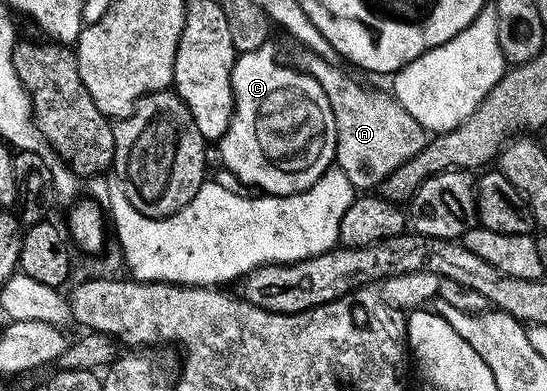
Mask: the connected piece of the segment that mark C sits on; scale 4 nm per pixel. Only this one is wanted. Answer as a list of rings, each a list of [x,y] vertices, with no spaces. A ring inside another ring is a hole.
[[[266,44],[266,45],[265,45],[265,46],[263,46],[263,47],[261,47],[261,48],[259,48],[259,49],[258,49],[258,50],[257,50],[257,51],[247,51],[247,52],[245,52],[245,53],[238,53],[238,55],[237,55],[237,57],[236,57],[236,58],[234,58],[234,60],[233,60],[233,71],[232,71],[232,72],[231,72],[231,80],[230,80],[230,81],[229,81],[229,85],[230,85],[230,86],[232,86],[232,88],[233,88],[233,119],[231,119],[231,120],[230,120],[230,122],[229,122],[229,127],[228,127],[228,128],[227,128],[227,132],[226,132],[226,133],[225,133],[225,134],[223,134],[223,135],[221,135],[221,137],[220,137],[220,139],[219,139],[219,145],[221,145],[221,163],[220,163],[220,165],[221,165],[221,166],[222,166],[222,167],[224,167],[224,169],[227,169],[227,170],[230,170],[230,171],[231,171],[231,173],[234,173],[234,174],[235,174],[235,176],[237,176],[237,177],[238,177],[238,178],[239,178],[239,180],[240,180],[240,181],[241,181],[241,182],[242,182],[242,183],[243,183],[243,184],[244,184],[244,185],[245,185],[245,186],[247,186],[247,187],[248,187],[248,188],[252,188],[252,189],[253,189],[253,190],[254,190],[254,191],[257,191],[257,192],[260,192],[260,193],[261,193],[261,194],[262,194],[262,195],[265,195],[265,196],[284,196],[284,195],[286,195],[286,194],[298,194],[298,193],[299,193],[299,192],[303,192],[303,191],[304,191],[304,190],[306,190],[306,189],[307,189],[307,188],[311,188],[311,184],[315,184],[315,180],[319,180],[319,176],[323,176],[323,175],[324,175],[324,174],[325,174],[325,171],[326,171],[326,170],[328,170],[328,169],[330,169],[330,167],[332,167],[332,166],[333,166],[333,165],[334,165],[334,162],[335,162],[335,159],[336,159],[336,157],[337,157],[337,133],[336,133],[336,132],[335,132],[335,116],[334,116],[334,115],[333,115],[333,113],[332,113],[332,112],[331,112],[331,104],[330,104],[330,103],[329,103],[329,101],[328,101],[328,100],[327,100],[327,92],[323,92],[323,88],[319,88],[319,80],[315,80],[315,79],[314,79],[314,78],[312,78],[312,77],[311,77],[311,75],[309,75],[309,74],[302,74],[302,73],[301,73],[301,71],[300,71],[300,70],[298,70],[298,69],[296,69],[296,68],[294,68],[294,67],[293,67],[293,66],[292,66],[292,65],[289,65],[289,66],[290,66],[290,67],[289,67],[289,66],[284,66],[284,64],[283,64],[283,63],[281,63],[281,62],[277,62],[277,58],[276,58],[276,54],[277,54],[277,50],[276,50],[276,48],[275,48],[275,47],[273,47],[273,44]],[[261,114],[262,114],[262,116],[263,116],[263,117],[265,117],[265,118],[269,118],[269,126],[270,126],[270,128],[271,128],[271,129],[273,129],[273,130],[277,130],[277,129],[278,129],[278,130],[277,130],[277,134],[278,134],[278,135],[277,135],[277,134],[273,134],[273,135],[271,135],[271,136],[270,136],[270,138],[269,138],[269,139],[267,139],[267,140],[266,140],[266,142],[264,142],[264,140],[263,140],[263,139],[261,139]],[[281,122],[290,122],[290,126],[289,126],[289,130],[290,130],[290,132],[291,132],[291,133],[293,133],[293,134],[297,134],[297,133],[301,133],[301,134],[309,134],[309,133],[311,133],[311,132],[312,132],[312,130],[313,130],[313,146],[308,146],[308,144],[307,144],[307,143],[305,143],[305,142],[301,142],[301,143],[299,143],[299,144],[298,144],[298,146],[297,146],[297,142],[296,142],[296,140],[295,140],[295,139],[293,139],[293,138],[288,138],[288,134],[289,134],[289,130],[288,130],[288,128],[287,128],[287,127],[285,127],[285,126],[281,126]]]

